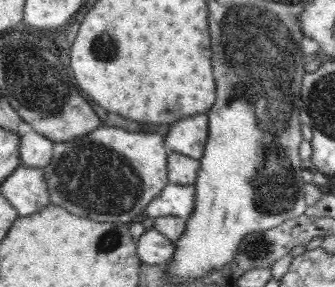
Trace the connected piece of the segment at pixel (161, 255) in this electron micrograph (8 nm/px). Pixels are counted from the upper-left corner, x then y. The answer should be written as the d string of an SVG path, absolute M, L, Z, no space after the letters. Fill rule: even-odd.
M153 227L145 230L136 242L138 257L148 265L169 262L174 255L174 251L176 251L174 242Z

